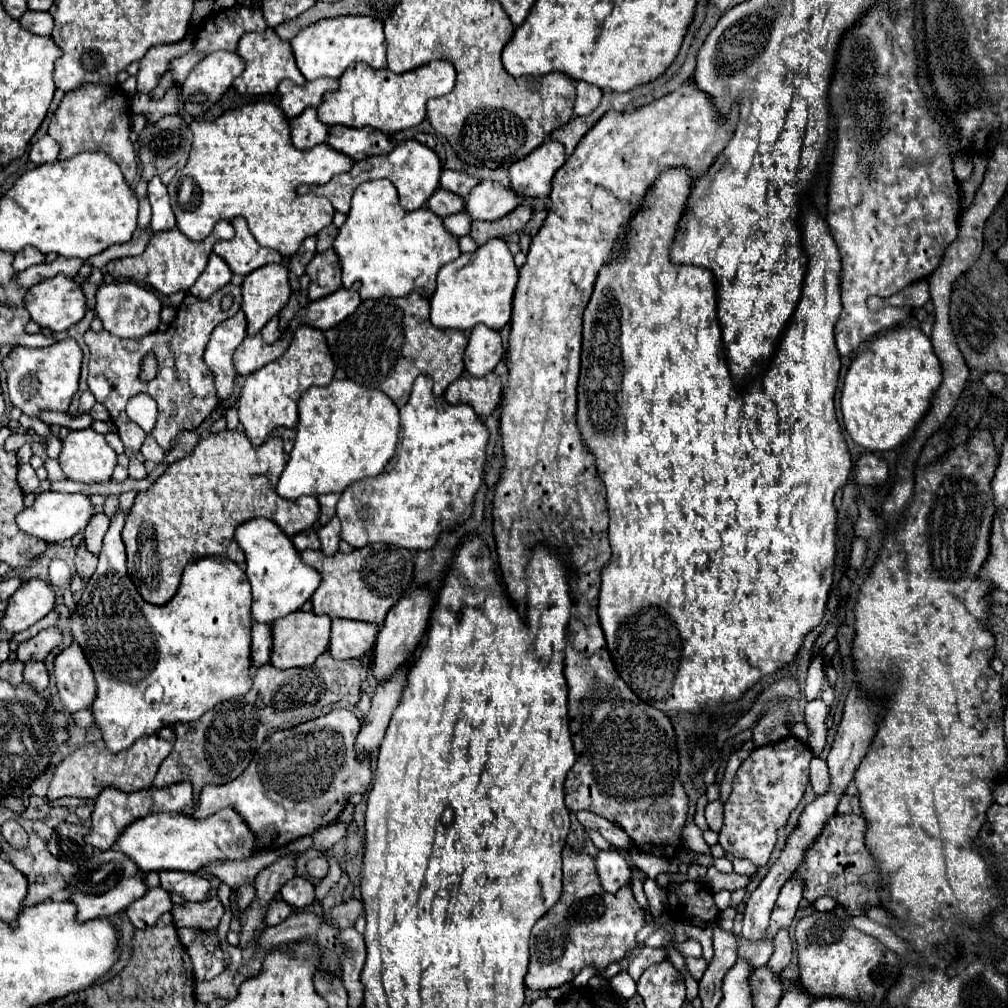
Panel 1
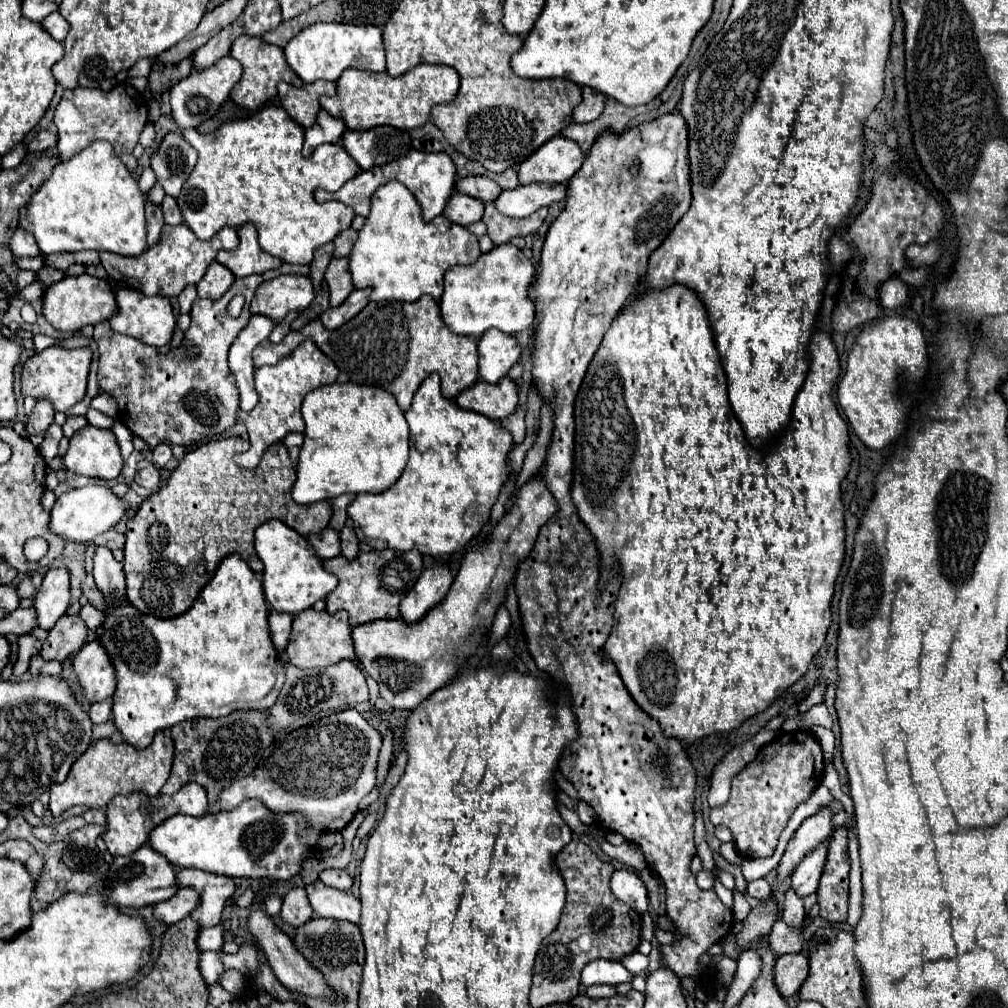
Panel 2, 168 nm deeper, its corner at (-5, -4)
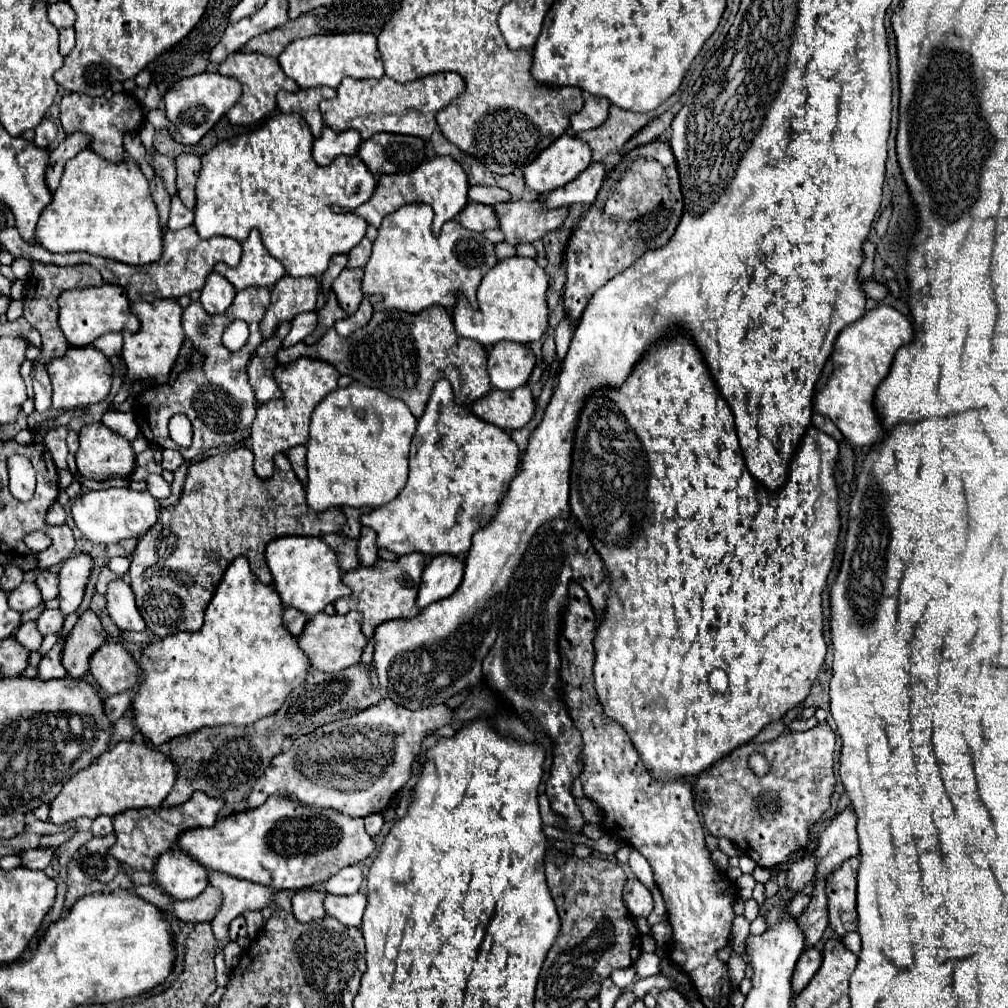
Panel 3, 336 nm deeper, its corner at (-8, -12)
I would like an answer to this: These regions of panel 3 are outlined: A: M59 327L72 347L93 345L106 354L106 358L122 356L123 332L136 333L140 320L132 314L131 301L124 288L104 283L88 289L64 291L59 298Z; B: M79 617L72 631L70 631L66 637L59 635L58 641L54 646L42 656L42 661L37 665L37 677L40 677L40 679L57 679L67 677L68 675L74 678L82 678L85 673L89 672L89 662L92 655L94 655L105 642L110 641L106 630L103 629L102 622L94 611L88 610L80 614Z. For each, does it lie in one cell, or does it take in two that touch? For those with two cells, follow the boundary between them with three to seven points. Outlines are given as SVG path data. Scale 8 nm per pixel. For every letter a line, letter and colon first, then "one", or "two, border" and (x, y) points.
A: two, border (122, 332), (106, 332), (93, 344)
B: two, border (65, 637), (61, 648), (61, 660), (63, 667), (69, 674)

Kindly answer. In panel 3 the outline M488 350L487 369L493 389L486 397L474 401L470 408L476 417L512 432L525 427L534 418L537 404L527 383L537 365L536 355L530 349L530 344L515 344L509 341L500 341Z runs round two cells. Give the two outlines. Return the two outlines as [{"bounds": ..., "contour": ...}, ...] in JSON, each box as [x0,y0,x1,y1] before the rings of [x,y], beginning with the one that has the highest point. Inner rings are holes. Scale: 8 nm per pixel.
[{"bounds":[487,341,537,391],"contour":[[[500,341],[488,350],[487,369],[493,388],[513,391],[527,385],[537,365],[530,344]]]},{"bounds":[470,385,537,432],"contour":[[[523,385],[513,391],[493,388],[486,397],[474,401],[470,408],[483,421],[507,432],[515,431],[534,418],[537,404],[528,386]]]}]

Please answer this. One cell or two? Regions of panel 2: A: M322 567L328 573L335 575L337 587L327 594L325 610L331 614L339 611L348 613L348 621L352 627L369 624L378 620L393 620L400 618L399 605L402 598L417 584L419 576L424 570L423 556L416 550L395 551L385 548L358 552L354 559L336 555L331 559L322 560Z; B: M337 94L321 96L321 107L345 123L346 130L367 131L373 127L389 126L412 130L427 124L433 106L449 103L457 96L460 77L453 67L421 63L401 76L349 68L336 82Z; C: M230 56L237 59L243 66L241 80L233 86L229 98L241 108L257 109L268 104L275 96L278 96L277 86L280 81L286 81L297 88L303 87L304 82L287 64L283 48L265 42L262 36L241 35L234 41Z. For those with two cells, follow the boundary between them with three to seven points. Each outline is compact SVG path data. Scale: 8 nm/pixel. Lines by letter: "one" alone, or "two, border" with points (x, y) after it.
A: one
B: one
C: one

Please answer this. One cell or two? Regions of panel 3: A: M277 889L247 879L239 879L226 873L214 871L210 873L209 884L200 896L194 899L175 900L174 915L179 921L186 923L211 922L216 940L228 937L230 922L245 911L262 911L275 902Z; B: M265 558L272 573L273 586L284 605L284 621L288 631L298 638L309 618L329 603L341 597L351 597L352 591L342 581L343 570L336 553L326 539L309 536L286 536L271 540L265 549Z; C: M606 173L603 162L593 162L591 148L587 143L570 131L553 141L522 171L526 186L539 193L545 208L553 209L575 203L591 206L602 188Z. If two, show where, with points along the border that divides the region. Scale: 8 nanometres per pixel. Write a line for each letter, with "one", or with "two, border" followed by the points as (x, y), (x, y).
A: two, border (208, 884), (215, 886), (222, 894), (222, 905), (211, 922)
B: two, border (285, 608), (288, 606), (295, 607), (309, 617)
C: two, border (592, 162), (568, 182), (545, 192), (540, 197)

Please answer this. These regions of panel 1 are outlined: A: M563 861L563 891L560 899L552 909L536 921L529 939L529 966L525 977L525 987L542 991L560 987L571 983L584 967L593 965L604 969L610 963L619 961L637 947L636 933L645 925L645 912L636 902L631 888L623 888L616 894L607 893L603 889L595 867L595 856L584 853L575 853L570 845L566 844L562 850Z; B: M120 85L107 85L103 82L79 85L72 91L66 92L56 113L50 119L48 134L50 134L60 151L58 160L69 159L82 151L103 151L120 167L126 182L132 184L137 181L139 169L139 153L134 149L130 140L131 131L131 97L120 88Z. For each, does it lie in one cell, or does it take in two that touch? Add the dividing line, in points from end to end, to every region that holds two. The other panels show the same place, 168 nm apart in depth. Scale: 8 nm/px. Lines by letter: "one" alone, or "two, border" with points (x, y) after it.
A: one
B: one

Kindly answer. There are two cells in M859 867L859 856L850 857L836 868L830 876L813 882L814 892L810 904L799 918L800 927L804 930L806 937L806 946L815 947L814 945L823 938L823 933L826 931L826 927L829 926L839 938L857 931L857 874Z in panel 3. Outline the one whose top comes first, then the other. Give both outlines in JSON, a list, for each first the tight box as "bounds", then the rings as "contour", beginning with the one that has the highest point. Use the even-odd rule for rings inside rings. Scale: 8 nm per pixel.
[{"bounds":[826,857,860,936],"contour":[[[850,857],[826,880],[829,926],[839,936],[857,931],[857,874],[860,859]]]},{"bounds":[799,878,829,947],"contour":[[[821,878],[813,882],[814,892],[810,904],[799,918],[799,924],[804,930],[806,946],[808,947],[815,947],[814,945],[823,938],[826,927],[829,927],[826,880],[827,878]]]}]

